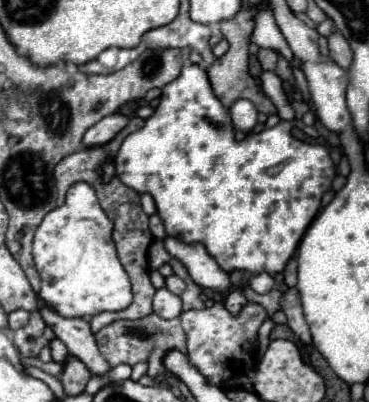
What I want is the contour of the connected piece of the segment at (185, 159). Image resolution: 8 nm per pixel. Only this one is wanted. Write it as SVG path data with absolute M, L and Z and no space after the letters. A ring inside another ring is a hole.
M187 64L179 78L163 88L161 102L153 116L145 120L145 126L123 140L121 156L119 152L115 156L117 178L139 194L147 192L153 196L167 236L179 236L185 244L201 242L225 272L241 270L277 276L297 250L305 230L321 208L323 194L331 188L335 178L333 160L325 146L315 144L317 136L313 126L305 126L295 118L237 140L229 110L213 94L207 72L195 64ZM281 162L285 162L285 166L277 176L265 174L269 166Z

